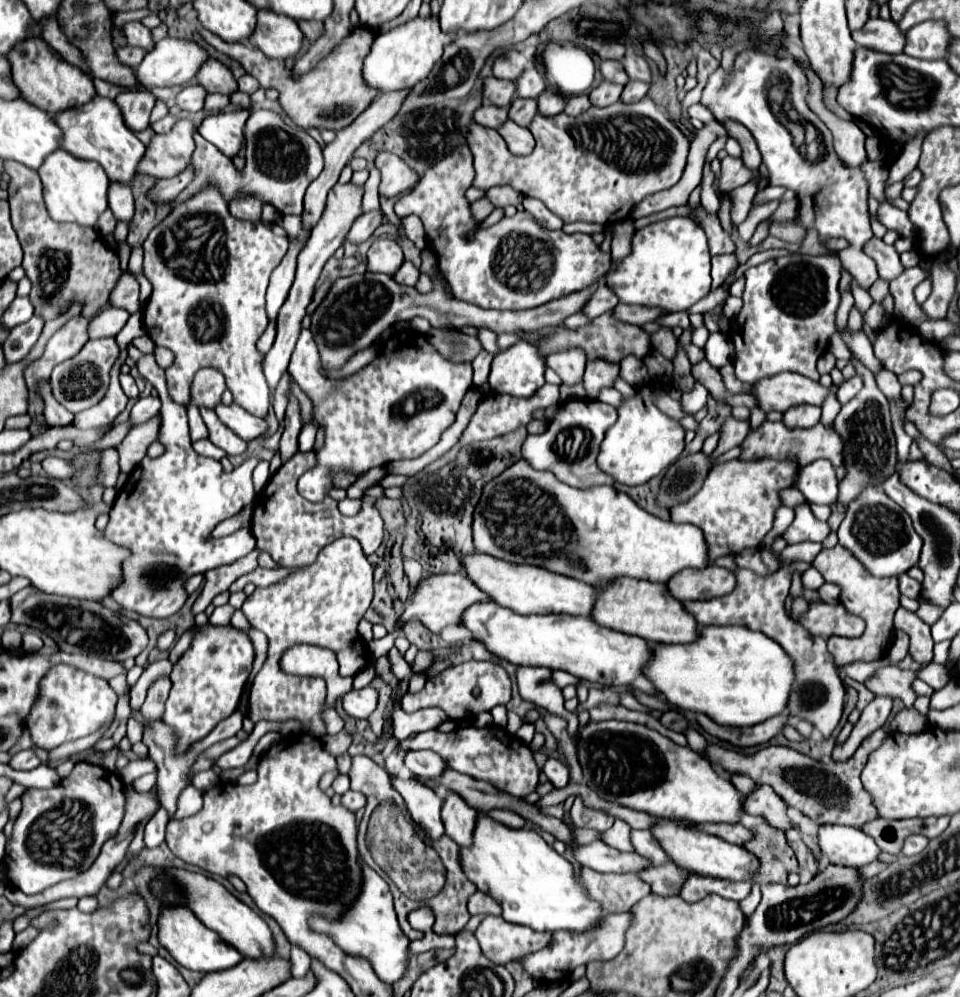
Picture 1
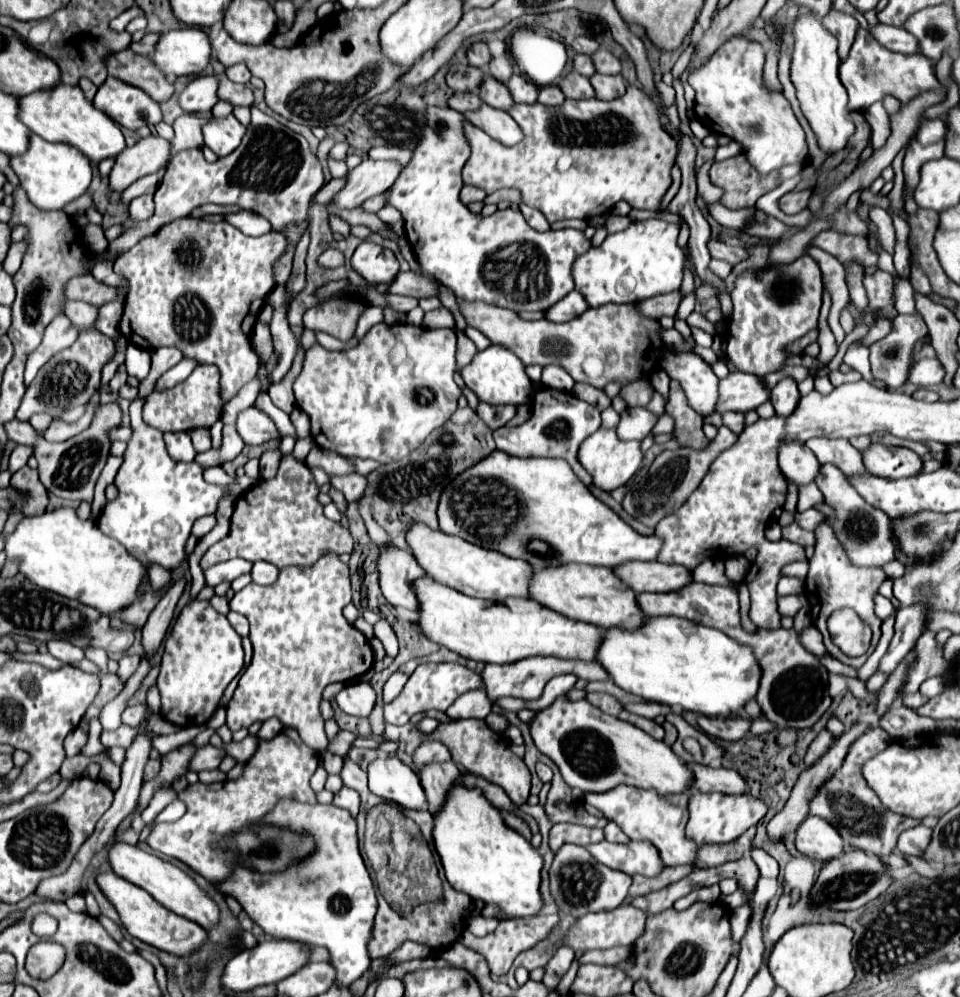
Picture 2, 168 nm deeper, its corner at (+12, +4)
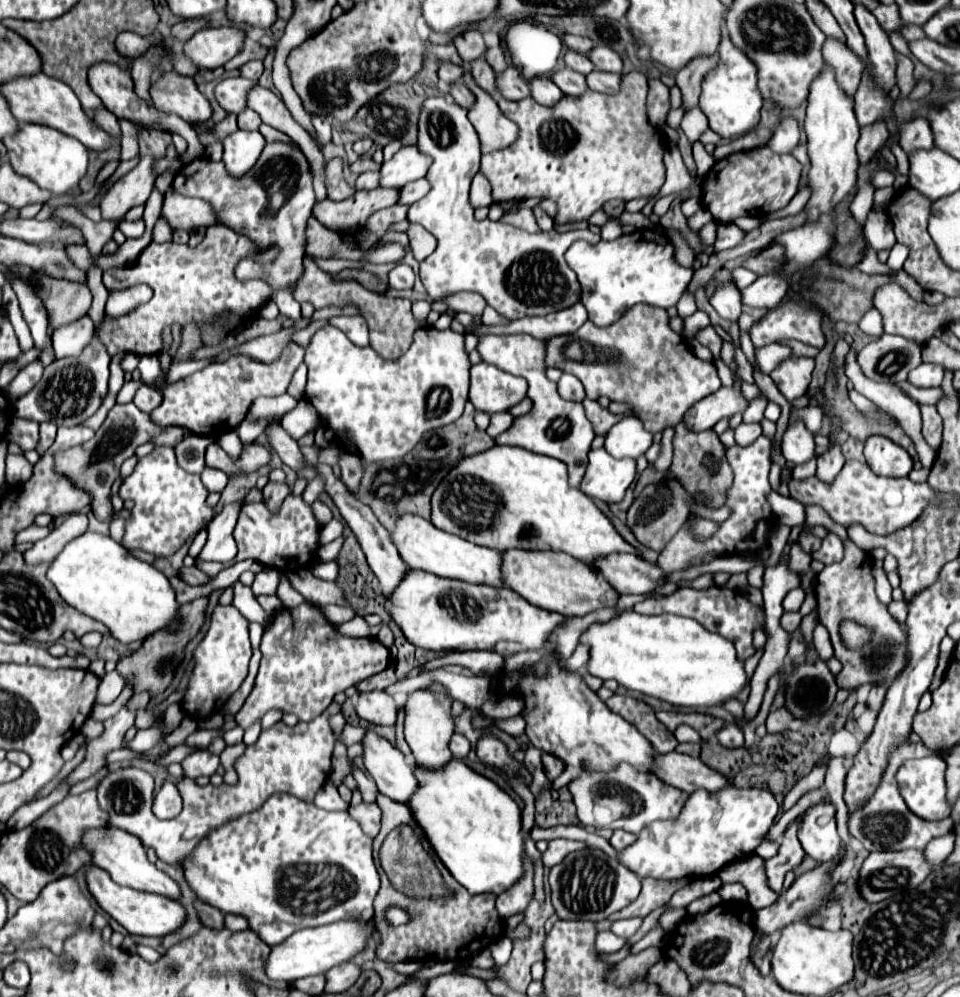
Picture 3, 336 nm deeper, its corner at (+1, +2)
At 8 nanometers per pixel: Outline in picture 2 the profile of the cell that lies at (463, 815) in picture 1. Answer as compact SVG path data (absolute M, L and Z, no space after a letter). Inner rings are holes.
M452 761L428 763L428 767L420 769L420 781L428 795L428 811L432 815L436 815L442 809L442 805L446 803L456 775L460 775L460 771Z

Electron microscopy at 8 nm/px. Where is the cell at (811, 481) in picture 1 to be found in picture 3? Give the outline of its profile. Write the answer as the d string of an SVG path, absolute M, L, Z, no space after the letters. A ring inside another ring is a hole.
M793 421L781 441L783 457L787 461L793 461L795 465L801 465L815 457L815 443L813 443L813 433L803 425L803 421Z

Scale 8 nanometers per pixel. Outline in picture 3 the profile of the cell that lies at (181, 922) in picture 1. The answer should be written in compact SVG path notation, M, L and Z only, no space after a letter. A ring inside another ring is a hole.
M93 865L85 873L85 881L87 881L89 893L95 897L99 907L105 913L109 913L119 925L123 925L127 929L127 933L131 933L131 935L163 937L163 935L167 935L167 933L171 933L183 925L185 909L169 897L161 897L157 893L147 893L147 891L137 891L131 887L121 887L109 877L107 871L93 867Z

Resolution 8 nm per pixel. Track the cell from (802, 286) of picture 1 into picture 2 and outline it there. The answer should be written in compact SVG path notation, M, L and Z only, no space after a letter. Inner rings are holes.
M802 255L792 263L742 271L732 289L734 311L730 315L730 325L726 325L726 331L730 331L730 337L726 333L726 359L730 359L738 371L760 377L782 369L786 365L782 363L786 359L786 345L798 341L818 325L822 291L820 267L810 255ZM750 297L770 297L772 311Z

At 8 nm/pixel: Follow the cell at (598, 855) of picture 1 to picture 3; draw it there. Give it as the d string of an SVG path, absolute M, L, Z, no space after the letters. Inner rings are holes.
M725 787L715 793L697 789L689 795L677 819L651 823L631 847L619 851L621 863L639 877L667 881L707 877L727 863L753 855L773 825L777 811L775 797L765 789Z

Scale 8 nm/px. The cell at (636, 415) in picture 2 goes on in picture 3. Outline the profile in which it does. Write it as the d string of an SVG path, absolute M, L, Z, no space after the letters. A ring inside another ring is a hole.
M623 417L605 437L605 451L617 459L639 459L651 447L653 435L643 429L637 417Z

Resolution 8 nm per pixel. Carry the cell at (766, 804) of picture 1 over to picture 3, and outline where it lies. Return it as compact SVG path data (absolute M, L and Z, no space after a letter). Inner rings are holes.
M677 751L665 755L657 753L653 759L655 761L651 763L651 773L663 779L667 785L673 785L681 791L687 793L693 793L697 789L719 791L729 785L721 773L709 769L701 759L681 755Z

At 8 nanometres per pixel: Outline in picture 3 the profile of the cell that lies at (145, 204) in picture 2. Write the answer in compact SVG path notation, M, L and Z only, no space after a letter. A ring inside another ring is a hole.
M161 217L153 229L153 239L155 243L165 243L165 241L171 241L171 235L173 235L173 229L167 225L167 221Z

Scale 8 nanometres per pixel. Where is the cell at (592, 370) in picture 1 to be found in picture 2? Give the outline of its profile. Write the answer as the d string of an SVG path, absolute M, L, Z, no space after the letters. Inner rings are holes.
M576 383L572 393L578 399L596 405L600 411L604 411L610 405L610 397L604 393L604 389L598 389L598 387L592 387L592 385L586 385L586 383Z

